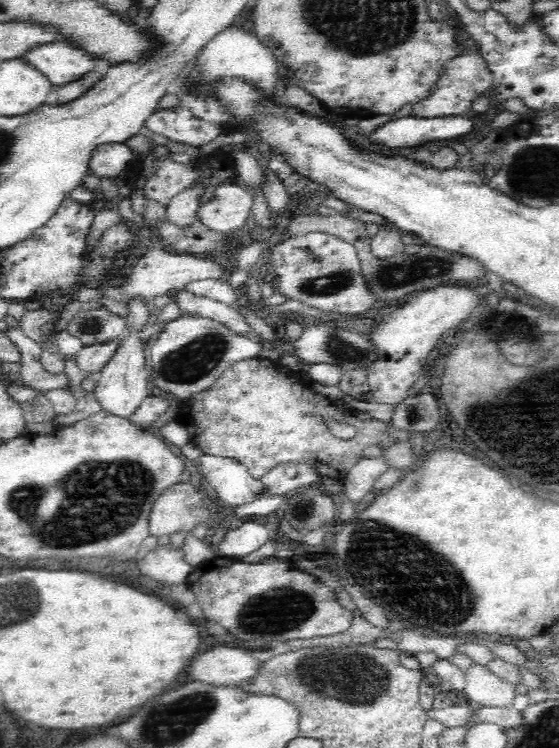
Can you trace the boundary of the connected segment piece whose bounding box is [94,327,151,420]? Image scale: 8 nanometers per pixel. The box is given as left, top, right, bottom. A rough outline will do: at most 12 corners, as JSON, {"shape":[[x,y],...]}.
{"shape":[[127,327],[96,376],[103,411],[130,420],[150,395],[144,348]]}

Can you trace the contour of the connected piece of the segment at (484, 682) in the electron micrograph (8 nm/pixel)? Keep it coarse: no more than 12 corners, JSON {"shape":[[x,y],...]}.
{"shape":[[472,662],[464,690],[476,706],[510,706],[521,690]]}

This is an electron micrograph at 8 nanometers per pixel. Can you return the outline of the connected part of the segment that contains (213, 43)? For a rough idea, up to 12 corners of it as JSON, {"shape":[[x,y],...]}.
{"shape":[[232,23],[203,46],[205,74],[274,90],[277,60]]}

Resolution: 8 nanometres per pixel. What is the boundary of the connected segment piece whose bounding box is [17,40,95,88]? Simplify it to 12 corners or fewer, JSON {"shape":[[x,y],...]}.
{"shape":[[58,40],[17,58],[54,88],[82,78],[95,64]]}

